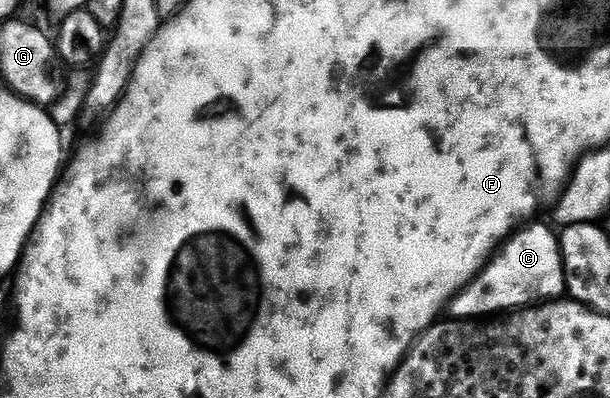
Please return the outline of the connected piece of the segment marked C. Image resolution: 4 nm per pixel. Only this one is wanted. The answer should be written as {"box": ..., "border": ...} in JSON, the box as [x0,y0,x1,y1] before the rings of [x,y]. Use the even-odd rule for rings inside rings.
{"box":[449,225,564,320],"border":[[[524,225],[518,232],[512,234],[491,261],[483,267],[483,271],[451,301],[449,314],[452,319],[481,320],[486,316],[497,316],[502,312],[510,312],[532,304],[559,300],[564,297],[563,255],[559,251],[556,231],[551,231],[547,226],[535,225]]]}

